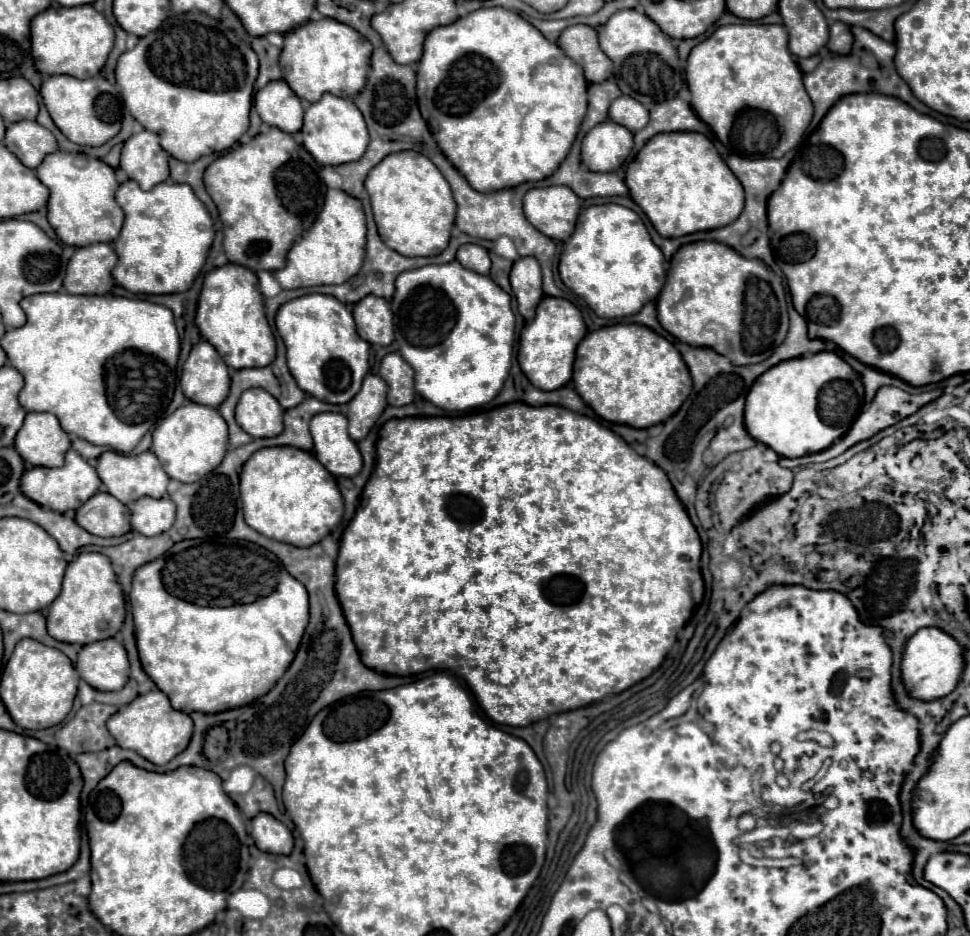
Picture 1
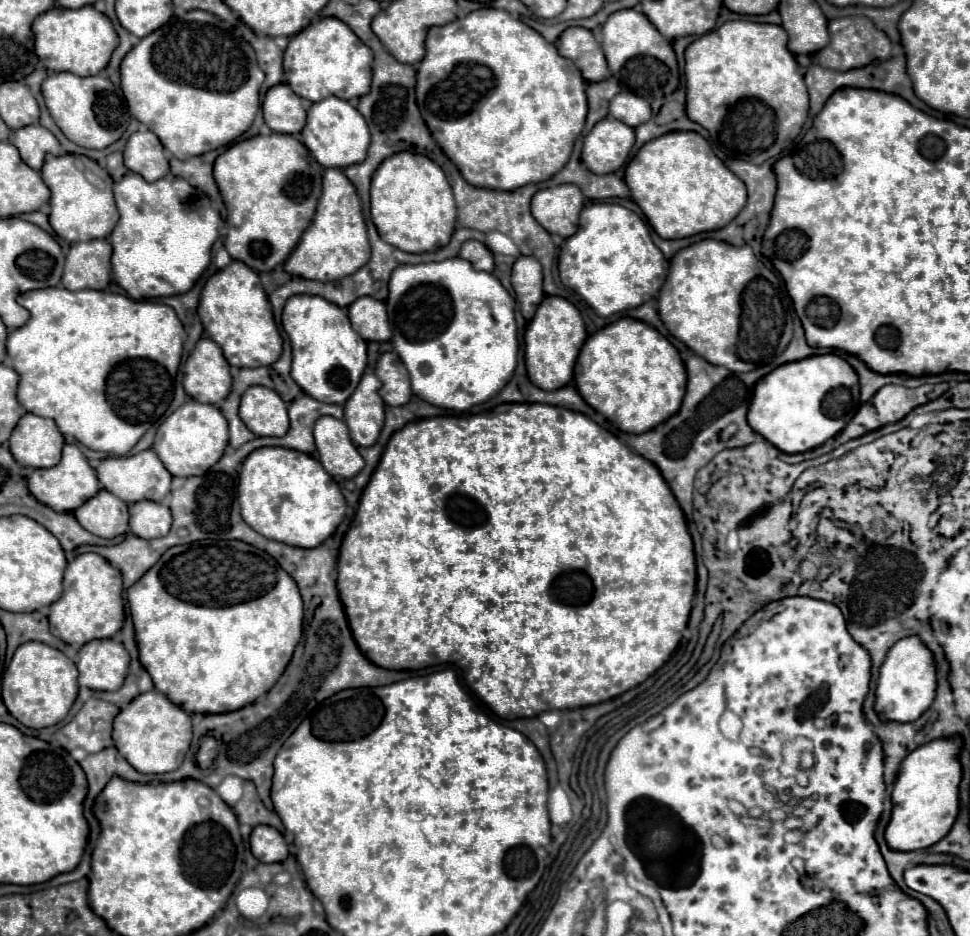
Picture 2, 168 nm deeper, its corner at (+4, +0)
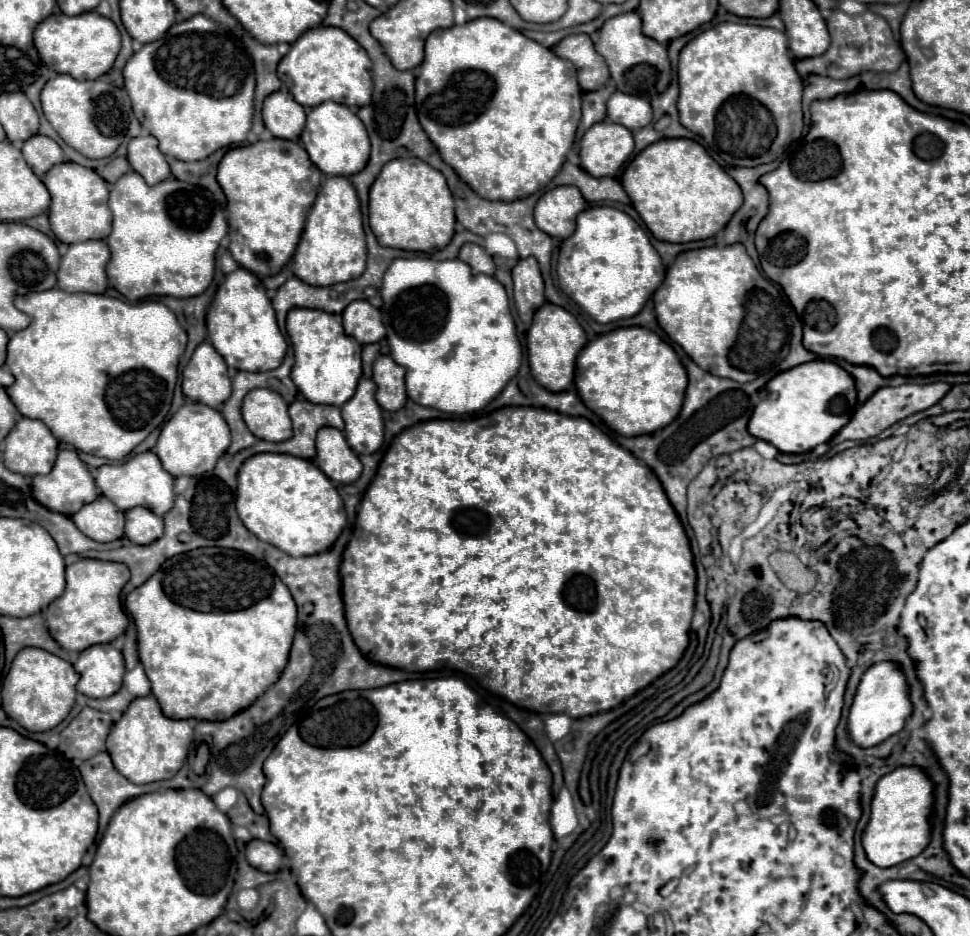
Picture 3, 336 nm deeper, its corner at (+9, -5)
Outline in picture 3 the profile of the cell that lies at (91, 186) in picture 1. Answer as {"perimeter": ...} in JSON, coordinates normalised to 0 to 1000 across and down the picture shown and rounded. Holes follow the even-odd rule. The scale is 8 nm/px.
{"perimeter":[[[60,174],[45,189],[54,217],[52,217],[52,243],[64,260],[85,260],[91,255],[109,255],[115,245],[115,230],[111,223],[111,198],[91,178],[80,174]]]}

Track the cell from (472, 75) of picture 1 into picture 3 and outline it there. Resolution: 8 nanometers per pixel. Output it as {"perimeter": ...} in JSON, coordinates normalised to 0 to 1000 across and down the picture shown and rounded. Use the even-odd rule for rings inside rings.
{"perimeter":[[[505,18],[445,33],[439,42],[437,65],[429,76],[429,119],[433,134],[472,189],[505,215],[544,210],[571,191],[594,146],[598,99],[594,72],[588,65]]]}

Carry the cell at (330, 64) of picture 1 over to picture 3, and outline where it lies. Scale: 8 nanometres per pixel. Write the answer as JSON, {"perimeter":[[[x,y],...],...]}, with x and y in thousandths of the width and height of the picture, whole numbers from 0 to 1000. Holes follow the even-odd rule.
{"perimeter":[[[322,29],[301,46],[299,54],[287,67],[287,82],[313,114],[324,114],[334,108],[375,114],[384,104],[384,67],[373,50],[348,29]]]}

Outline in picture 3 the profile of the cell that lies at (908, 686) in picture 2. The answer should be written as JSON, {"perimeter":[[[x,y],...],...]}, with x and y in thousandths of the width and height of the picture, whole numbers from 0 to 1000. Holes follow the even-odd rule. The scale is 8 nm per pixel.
{"perimeter":[[[903,708],[893,717],[889,723],[880,751],[876,755],[874,764],[874,781],[880,794],[887,798],[901,798],[915,790],[918,785],[924,785],[940,764],[940,751],[938,751],[938,732],[934,730],[932,717],[926,713],[926,708]]]}

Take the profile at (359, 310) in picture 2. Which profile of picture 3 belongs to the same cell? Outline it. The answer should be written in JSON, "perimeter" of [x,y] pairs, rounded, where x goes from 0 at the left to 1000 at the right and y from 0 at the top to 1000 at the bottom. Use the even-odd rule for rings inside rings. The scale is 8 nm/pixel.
{"perimeter":[[[363,322],[355,330],[353,341],[355,341],[357,356],[363,358],[373,369],[390,366],[398,358],[392,332],[384,328],[379,322]]]}

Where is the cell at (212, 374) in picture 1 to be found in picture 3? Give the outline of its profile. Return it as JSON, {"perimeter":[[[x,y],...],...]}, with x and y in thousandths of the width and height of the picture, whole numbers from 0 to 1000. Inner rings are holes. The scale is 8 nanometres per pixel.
{"perimeter":[[[210,364],[188,394],[188,418],[196,428],[227,435],[239,419],[238,404],[229,379]]]}

